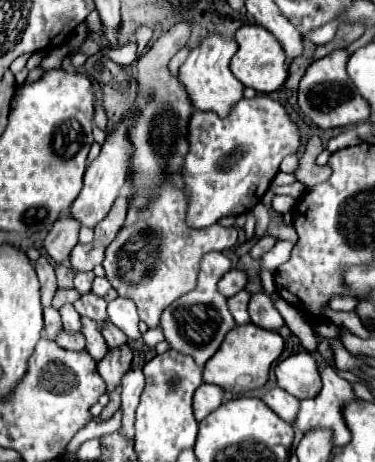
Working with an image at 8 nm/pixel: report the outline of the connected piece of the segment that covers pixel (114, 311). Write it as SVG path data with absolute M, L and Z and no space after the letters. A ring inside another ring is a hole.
M118 297L116 301L108 303L108 319L122 329L130 339L140 339L138 331L138 311L132 299Z

